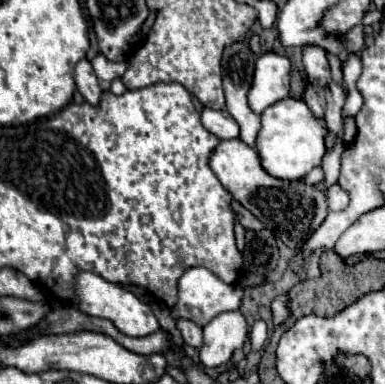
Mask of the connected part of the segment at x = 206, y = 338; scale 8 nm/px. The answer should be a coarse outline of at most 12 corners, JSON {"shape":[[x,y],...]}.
{"shape":[[241,311],[219,313],[203,327],[199,359],[219,367],[247,341]]}

